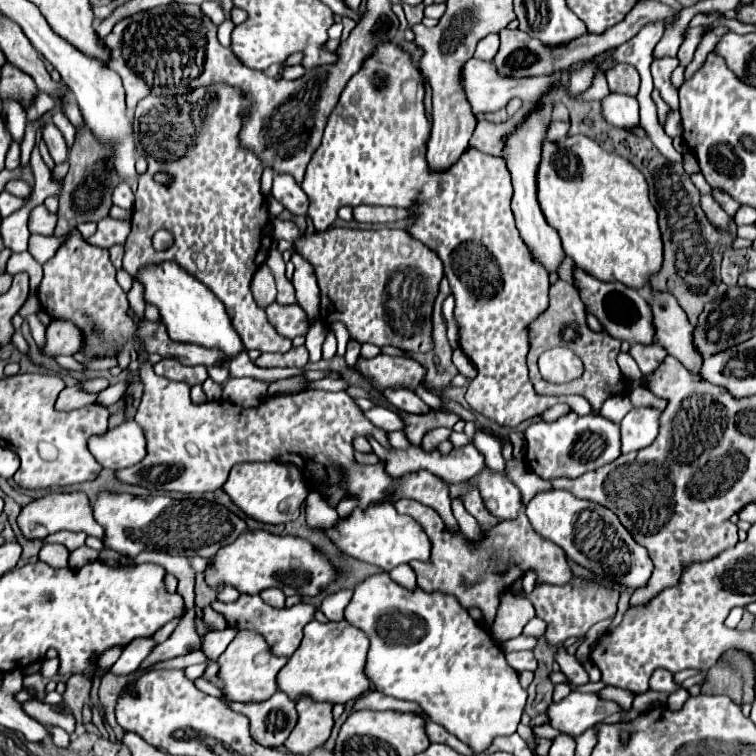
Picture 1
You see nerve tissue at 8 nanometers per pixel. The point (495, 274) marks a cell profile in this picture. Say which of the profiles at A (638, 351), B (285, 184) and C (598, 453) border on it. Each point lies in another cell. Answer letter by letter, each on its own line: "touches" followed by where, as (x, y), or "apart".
A: apart
B: touches (307, 198)
C: touches (580, 415)

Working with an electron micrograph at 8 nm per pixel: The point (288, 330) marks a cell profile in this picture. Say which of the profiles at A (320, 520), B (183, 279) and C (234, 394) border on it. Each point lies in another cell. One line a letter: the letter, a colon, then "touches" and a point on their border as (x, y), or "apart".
A: apart
B: apart
C: apart

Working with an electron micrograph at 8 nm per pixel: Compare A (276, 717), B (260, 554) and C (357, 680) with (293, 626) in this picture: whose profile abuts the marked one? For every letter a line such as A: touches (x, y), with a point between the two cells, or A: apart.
A: apart
B: touches (249, 593)
C: touches (302, 638)

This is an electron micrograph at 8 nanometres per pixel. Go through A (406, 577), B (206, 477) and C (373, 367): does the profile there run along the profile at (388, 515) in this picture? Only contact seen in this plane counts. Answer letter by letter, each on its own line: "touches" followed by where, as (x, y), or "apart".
A: touches (399, 565)
B: touches (374, 504)
C: apart

